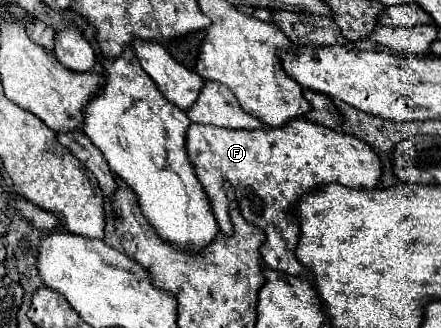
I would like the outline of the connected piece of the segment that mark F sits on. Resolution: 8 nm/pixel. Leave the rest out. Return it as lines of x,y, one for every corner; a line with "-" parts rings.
294,118
282,128
266,126
260,130
226,130
192,124
186,144
188,156
210,198
220,230
226,232
226,236
234,232
224,190
224,182
228,180
236,192
242,216
268,236
268,244
262,244
260,248
262,262
292,276
310,276
310,270
300,264
294,254
300,234
294,206
300,198
312,188
328,182
338,182
356,190
372,190
382,176
382,162
366,142
304,118

